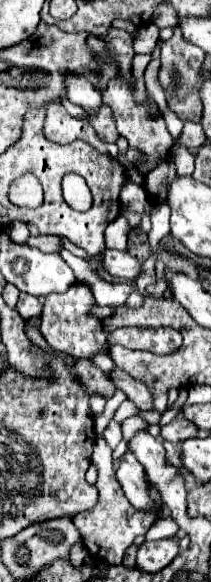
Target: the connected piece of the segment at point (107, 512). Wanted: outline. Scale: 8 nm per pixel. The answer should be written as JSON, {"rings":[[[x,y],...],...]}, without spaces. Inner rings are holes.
{"rings":[[[99,477],[97,479],[97,489],[99,489],[99,501],[93,509],[87,509],[85,513],[75,515],[75,527],[81,533],[81,539],[85,543],[85,547],[93,557],[101,559],[101,561],[115,561],[115,565],[123,563],[125,551],[133,545],[135,537],[145,535],[149,531],[149,527],[157,521],[157,513],[153,509],[135,509],[129,499],[125,497],[123,489],[115,483],[115,479],[111,477]],[[101,483],[109,483],[109,485],[101,485]]]}

